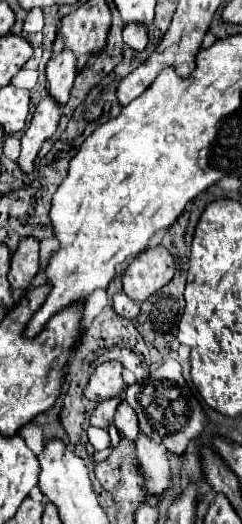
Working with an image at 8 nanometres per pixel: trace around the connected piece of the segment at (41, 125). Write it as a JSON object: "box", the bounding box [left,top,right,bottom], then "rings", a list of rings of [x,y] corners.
{"box":[18,95,62,173],"rings":[[[46,95],[36,107],[30,127],[22,135],[22,153],[18,157],[18,165],[22,171],[30,173],[34,169],[34,159],[36,159],[42,143],[56,131],[60,117],[62,117],[60,105],[56,103],[54,97]]]}

